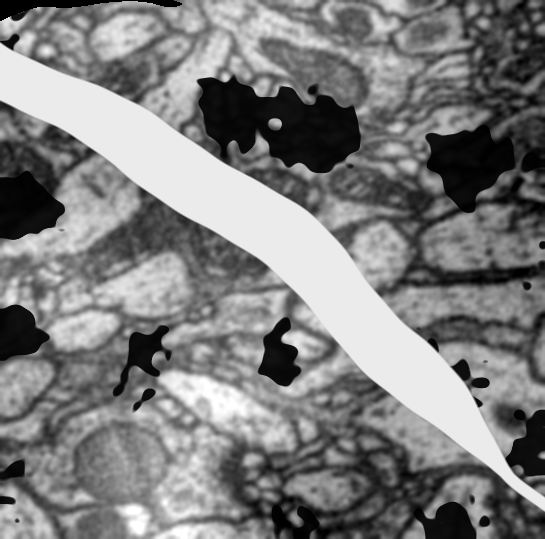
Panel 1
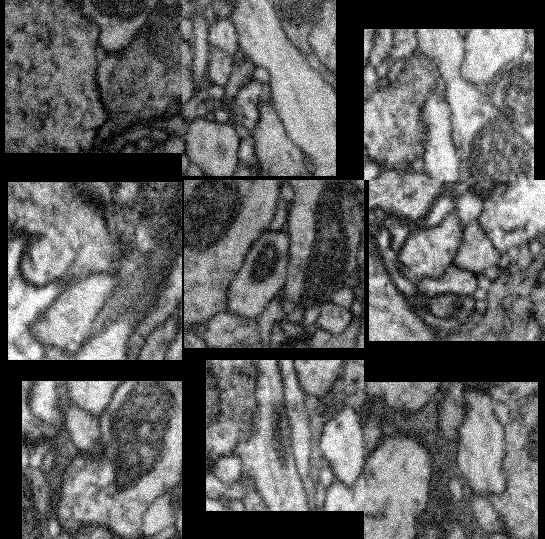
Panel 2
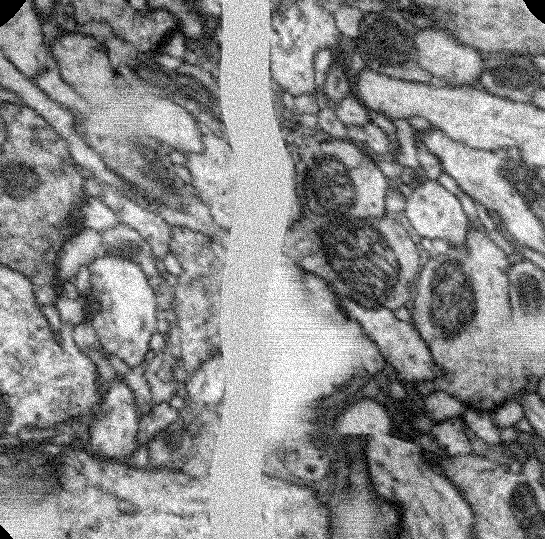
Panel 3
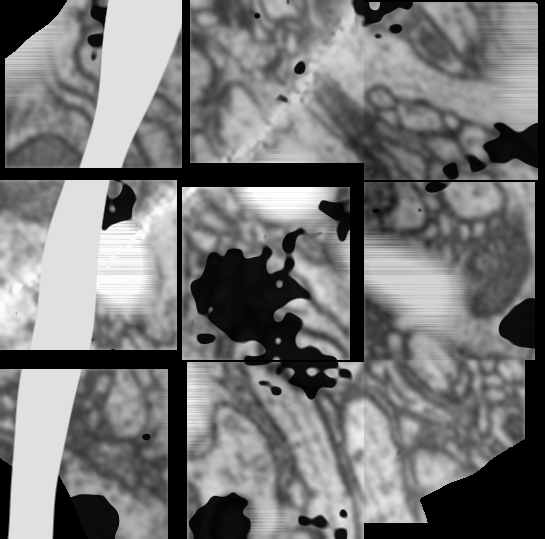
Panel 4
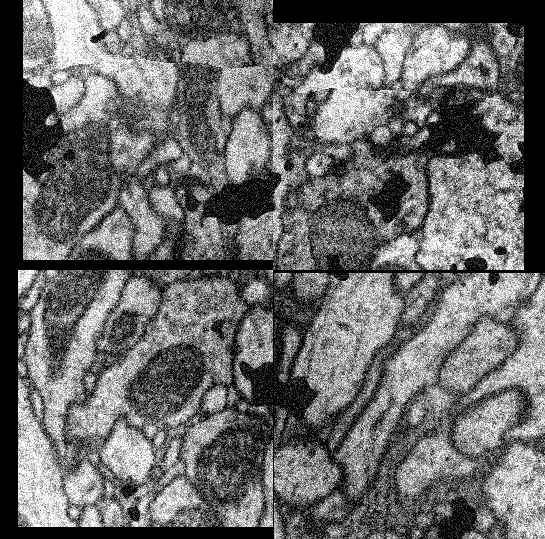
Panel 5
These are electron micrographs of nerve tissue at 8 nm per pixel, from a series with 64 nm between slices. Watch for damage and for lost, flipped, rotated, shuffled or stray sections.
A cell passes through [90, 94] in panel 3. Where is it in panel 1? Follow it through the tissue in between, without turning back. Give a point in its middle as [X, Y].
[8, 389]

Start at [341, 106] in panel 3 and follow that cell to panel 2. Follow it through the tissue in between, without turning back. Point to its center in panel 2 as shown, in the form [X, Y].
[222, 35]

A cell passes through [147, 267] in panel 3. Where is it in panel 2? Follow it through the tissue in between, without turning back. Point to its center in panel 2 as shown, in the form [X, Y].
[384, 40]

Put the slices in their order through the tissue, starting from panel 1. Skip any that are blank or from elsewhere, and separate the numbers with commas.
1, 4, 5, 2, 3

